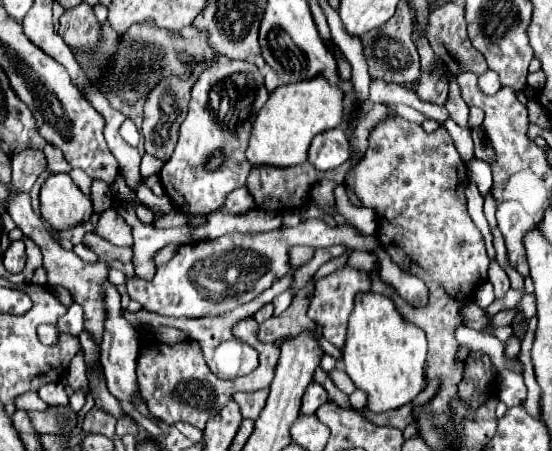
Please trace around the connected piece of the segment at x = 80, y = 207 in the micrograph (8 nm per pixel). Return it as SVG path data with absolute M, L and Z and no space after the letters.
M51 174L51 176L47 178L47 182L45 182L43 188L41 188L41 216L43 216L57 232L87 222L87 220L91 218L91 214L93 214L91 198L89 198L87 194L83 194L83 192L73 184L73 180L69 178L69 174Z

